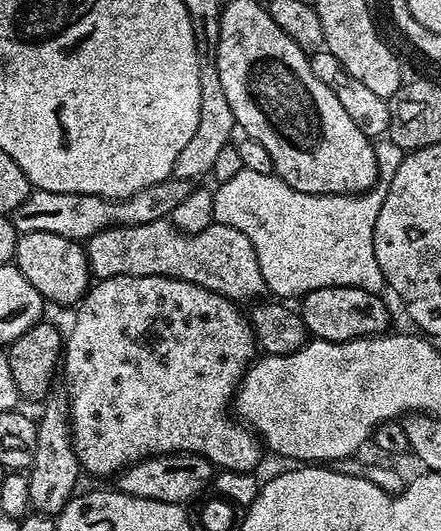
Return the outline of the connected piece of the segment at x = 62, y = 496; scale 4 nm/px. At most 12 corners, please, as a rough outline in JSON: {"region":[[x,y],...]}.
{"region":[[46,398],[27,473],[32,510],[58,515],[80,488],[68,398]]}

